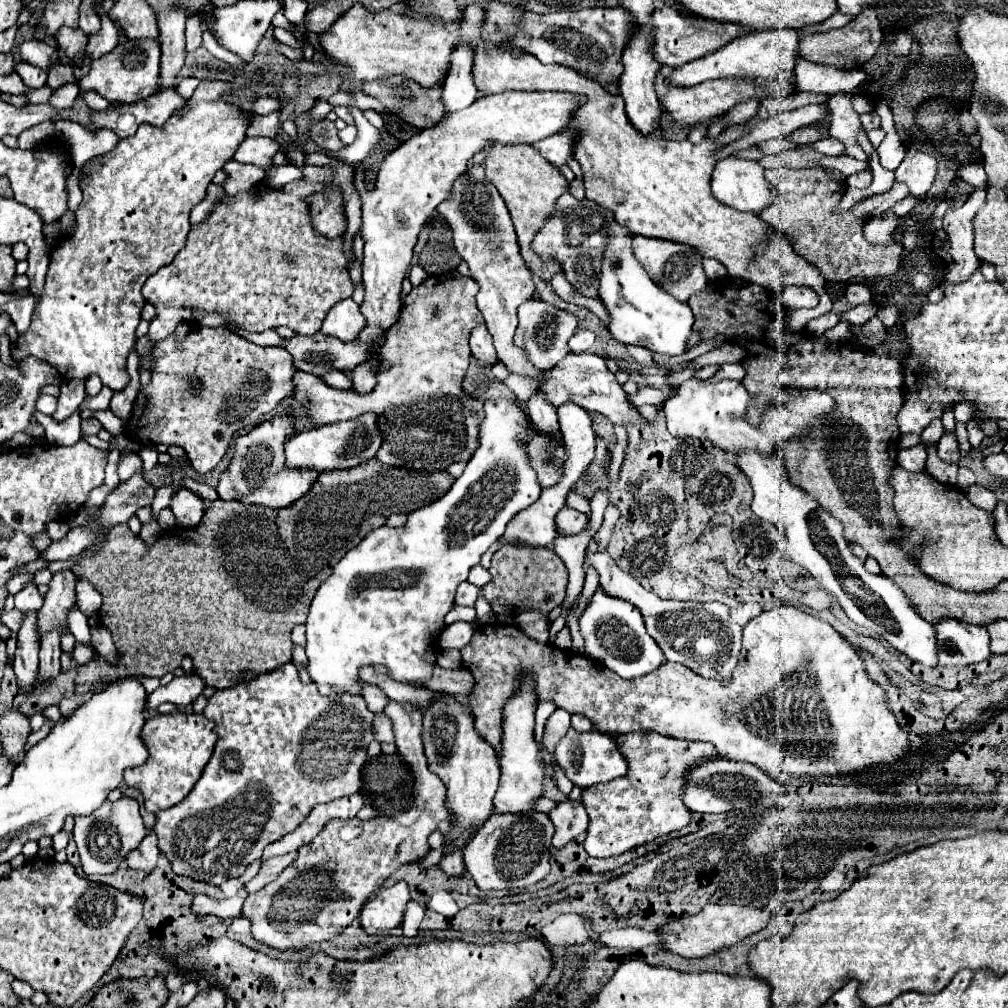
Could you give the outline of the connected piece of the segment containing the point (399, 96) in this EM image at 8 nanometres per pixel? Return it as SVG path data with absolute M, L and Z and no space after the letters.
M392 76L384 80L384 84L380 84L380 80L362 84L364 94L380 100L388 108L394 108L398 118L418 130L430 128L434 120L444 116L440 88L442 84L436 84L436 88L420 88L418 84L412 84L412 80L400 80L400 76Z

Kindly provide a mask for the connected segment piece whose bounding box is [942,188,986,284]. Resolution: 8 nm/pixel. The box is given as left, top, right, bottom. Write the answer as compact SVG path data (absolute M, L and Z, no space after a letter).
M976 188L964 206L948 208L942 218L942 226L950 238L948 252L952 256L952 264L948 266L944 276L944 282L948 284L966 282L980 266L980 260L976 258L972 248L974 240L972 220L976 212L980 212L980 208L984 206L984 200L986 200L986 188Z

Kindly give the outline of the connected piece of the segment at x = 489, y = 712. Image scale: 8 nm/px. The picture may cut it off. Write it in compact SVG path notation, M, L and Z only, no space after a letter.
M790 604L764 610L744 626L740 664L736 666L734 680L726 686L716 684L716 680L700 680L690 668L676 662L666 662L664 668L658 668L648 676L624 680L596 660L542 644L524 636L514 624L500 622L476 628L472 640L462 648L462 666L474 678L474 688L468 694L468 706L476 718L474 728L494 748L500 744L500 708L504 706L504 700L508 700L508 694L514 692L518 672L524 668L534 672L540 700L554 700L558 708L566 708L570 714L580 712L588 716L598 732L628 734L654 730L662 736L704 740L714 744L722 758L754 764L774 778L780 774L810 776L838 784L866 768L896 764L910 752L908 736L888 708L886 692L868 676L866 666L852 644L848 644L828 622Z

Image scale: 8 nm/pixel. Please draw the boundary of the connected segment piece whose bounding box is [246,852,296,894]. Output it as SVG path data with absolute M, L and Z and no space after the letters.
M288 852L288 854L284 854L284 856L274 856L274 858L264 860L260 872L246 884L246 890L248 890L250 894L262 890L266 884L270 884L272 880L276 880L278 874L280 874L284 868L288 868L294 860L296 860L296 852Z

